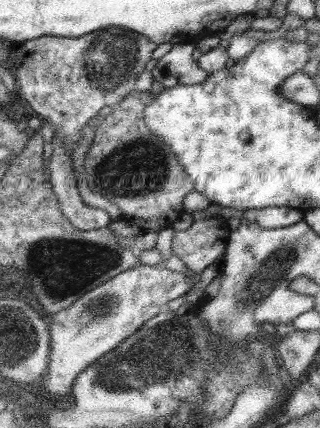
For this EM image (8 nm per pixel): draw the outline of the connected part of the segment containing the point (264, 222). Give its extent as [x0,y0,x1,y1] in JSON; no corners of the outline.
[242,207,303,229]

